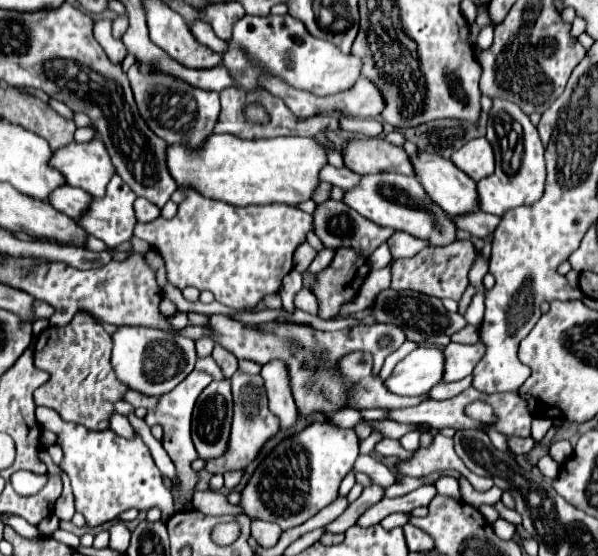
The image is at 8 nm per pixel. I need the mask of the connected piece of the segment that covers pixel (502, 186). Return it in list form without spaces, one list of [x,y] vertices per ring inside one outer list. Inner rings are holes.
[[[493,99],[487,119],[487,137],[499,139],[499,155],[495,173],[477,181],[479,211],[503,215],[509,209],[539,201],[545,185],[545,151],[537,127],[529,121],[529,117],[519,107],[515,107],[515,103],[507,103],[507,99]]]

